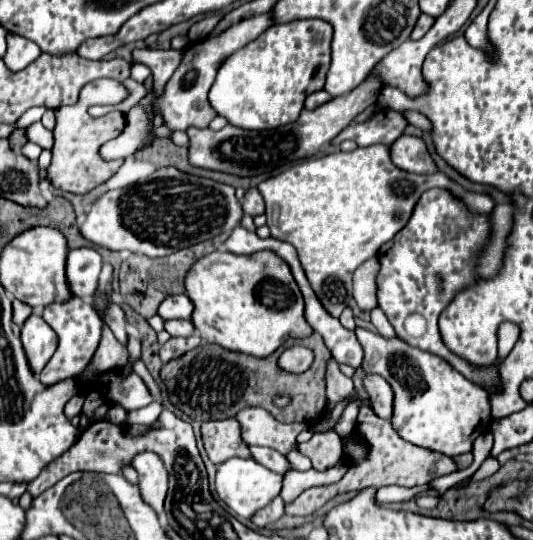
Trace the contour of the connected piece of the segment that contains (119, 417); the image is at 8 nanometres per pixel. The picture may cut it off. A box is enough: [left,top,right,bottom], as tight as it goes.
[108,406,128,424]

